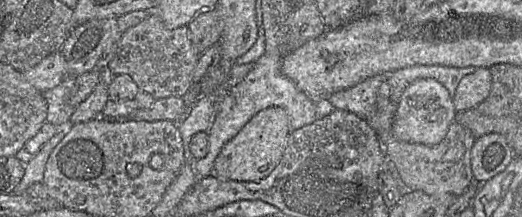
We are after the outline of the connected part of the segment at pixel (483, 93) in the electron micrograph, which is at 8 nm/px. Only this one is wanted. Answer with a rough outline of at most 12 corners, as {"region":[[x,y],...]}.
{"region":[[477,68],[459,82],[456,112],[482,103],[491,90],[489,68]]}

